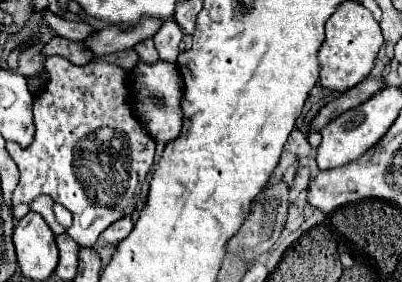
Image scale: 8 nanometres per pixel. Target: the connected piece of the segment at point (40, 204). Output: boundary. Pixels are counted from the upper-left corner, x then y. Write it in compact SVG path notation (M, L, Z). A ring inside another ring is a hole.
M38 196L36 200L32 200L30 202L30 210L34 210L34 212L38 212L46 222L48 222L48 226L54 230L54 234L62 234L64 232L64 228L56 222L56 218L54 218L54 212L52 212L52 198L50 196Z

